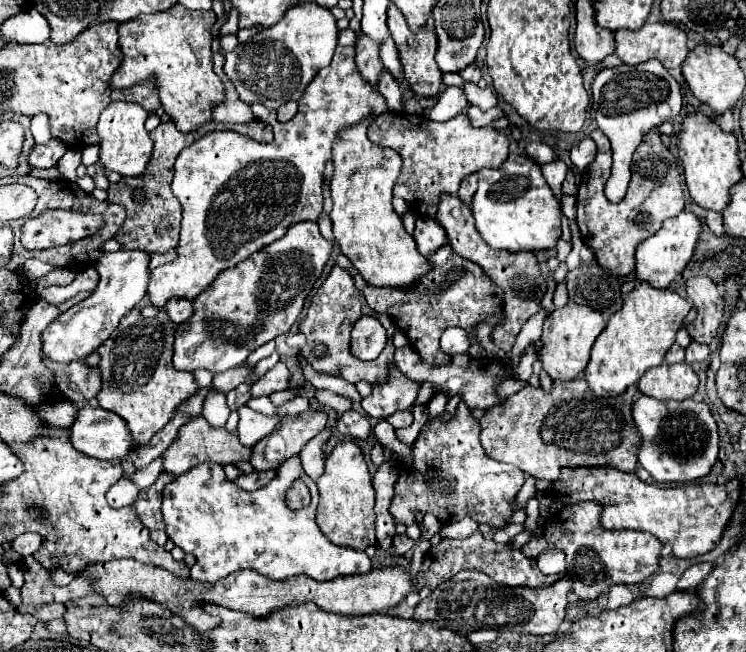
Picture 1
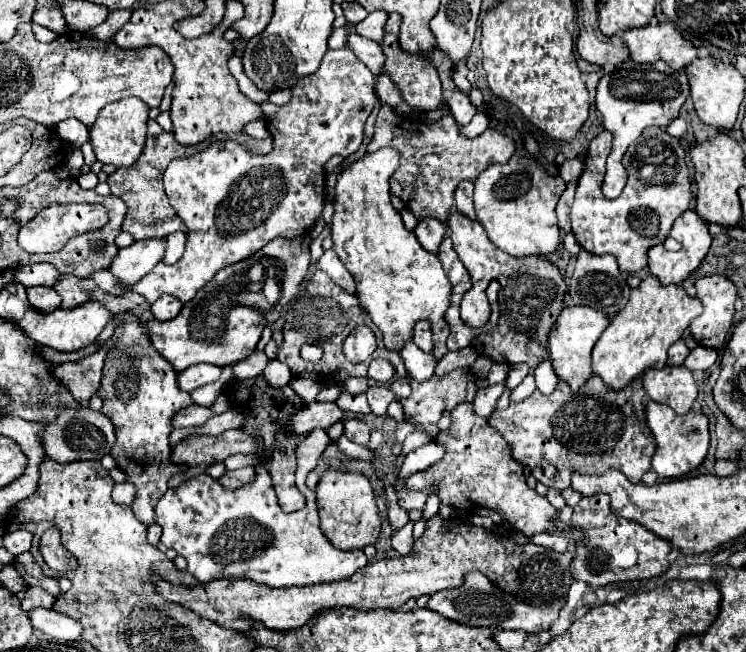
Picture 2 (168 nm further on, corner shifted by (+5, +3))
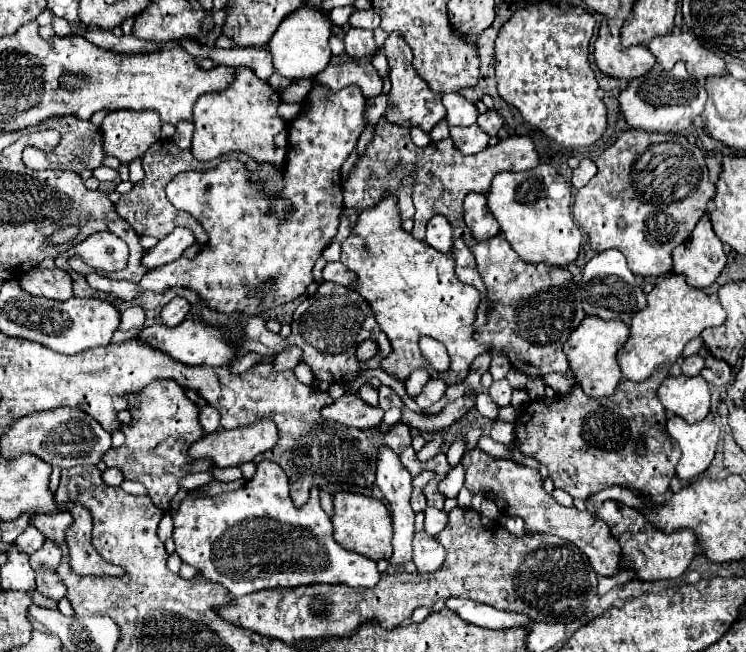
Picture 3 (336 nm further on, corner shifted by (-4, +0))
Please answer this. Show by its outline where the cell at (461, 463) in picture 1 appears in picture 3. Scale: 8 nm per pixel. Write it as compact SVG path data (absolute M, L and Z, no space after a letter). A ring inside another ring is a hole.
M481 449L467 451L461 465L465 467L465 487L471 493L485 493L485 497L495 497L495 505L503 515L517 515L525 521L527 533L547 533L571 541L591 559L593 569L601 577L613 577L623 571L621 547L609 533L609 527L605 527L605 523L601 523L601 519L597 519L597 515L591 511L579 511L575 507L559 505L543 489L539 471L513 463L511 459L495 459Z

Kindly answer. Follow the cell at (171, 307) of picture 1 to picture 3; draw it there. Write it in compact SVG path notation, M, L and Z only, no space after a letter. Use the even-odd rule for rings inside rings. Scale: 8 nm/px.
M175 297L175 299L171 299L163 309L161 309L161 321L163 321L163 325L167 325L167 327L175 327L175 325L179 325L181 321L185 321L185 317L189 315L189 303L187 303L187 299L183 299L183 297Z

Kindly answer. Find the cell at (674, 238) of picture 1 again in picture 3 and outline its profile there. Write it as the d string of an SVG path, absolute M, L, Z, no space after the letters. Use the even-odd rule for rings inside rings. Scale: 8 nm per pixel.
M703 215L695 225L689 245L677 247L673 251L673 263L673 271L683 273L687 277L687 283L699 289L705 289L719 277L727 263L727 257L723 243L711 229L709 215Z

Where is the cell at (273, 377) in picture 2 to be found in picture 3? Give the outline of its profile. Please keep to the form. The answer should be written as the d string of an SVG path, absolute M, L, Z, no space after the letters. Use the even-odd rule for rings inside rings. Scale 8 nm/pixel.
M299 363L299 365L295 367L295 377L297 377L301 383L305 383L305 385L313 385L313 381L315 381L313 371L311 371L311 367L309 367L307 363Z

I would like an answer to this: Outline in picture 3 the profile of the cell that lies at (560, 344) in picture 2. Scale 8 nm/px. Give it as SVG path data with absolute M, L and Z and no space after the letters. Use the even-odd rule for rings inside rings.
M585 317L583 323L573 331L565 343L565 355L569 359L571 371L589 397L609 397L613 395L617 383L621 381L621 367L617 361L619 349L629 339L629 327L623 321L603 321L597 317Z

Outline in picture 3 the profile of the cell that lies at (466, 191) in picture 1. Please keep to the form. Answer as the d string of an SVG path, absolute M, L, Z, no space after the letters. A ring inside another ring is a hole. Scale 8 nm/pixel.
M469 193L465 199L465 225L471 229L475 241L485 241L497 237L501 229L497 227L497 219L493 219L487 197L481 193Z

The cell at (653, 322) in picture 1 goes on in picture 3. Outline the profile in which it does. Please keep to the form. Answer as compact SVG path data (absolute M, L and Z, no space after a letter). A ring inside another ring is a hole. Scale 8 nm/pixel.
M671 273L653 287L653 291L647 295L647 307L631 321L631 335L617 357L623 377L641 383L643 379L651 377L655 369L663 365L671 367L693 337L699 337L703 329L719 327L721 323L725 323L725 309L703 289L689 287L685 283L685 275Z

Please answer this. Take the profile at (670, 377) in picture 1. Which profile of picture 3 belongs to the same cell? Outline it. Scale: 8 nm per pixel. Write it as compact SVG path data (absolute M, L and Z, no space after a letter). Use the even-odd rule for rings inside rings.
M701 375L667 377L659 387L659 401L669 413L683 417L687 423L703 421L711 409L709 385Z

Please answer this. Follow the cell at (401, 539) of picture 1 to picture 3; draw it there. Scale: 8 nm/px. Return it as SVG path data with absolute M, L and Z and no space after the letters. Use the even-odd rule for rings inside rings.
M425 531L415 533L413 539L413 563L419 573L433 573L437 571L445 561L445 547L441 543L427 535Z

